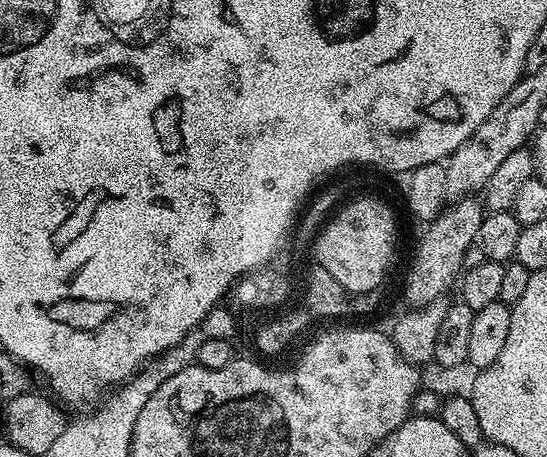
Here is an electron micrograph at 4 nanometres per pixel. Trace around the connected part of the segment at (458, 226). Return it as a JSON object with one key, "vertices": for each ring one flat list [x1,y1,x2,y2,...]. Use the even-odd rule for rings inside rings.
{"vertices":[[462,197,443,210,442,214,425,228,418,239,410,272,406,275,406,299,411,308,419,309,437,304,438,299,450,286,459,282,463,274,464,253,468,247,478,242,484,207,477,198]]}

